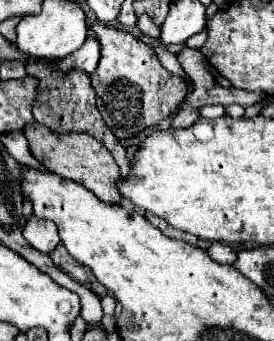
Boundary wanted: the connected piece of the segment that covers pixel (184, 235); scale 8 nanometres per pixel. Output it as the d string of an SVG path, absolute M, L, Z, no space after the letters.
M147 214L147 218L151 218L151 222L153 222L159 230L163 230L169 238L185 240L185 242L189 242L189 244L193 244L193 246L199 242L199 238L197 238L197 236L193 236L193 234L189 234L189 232L179 232L179 230L175 230L173 226L169 226L167 222L163 222L161 218L157 218L157 216L153 216L153 214Z

